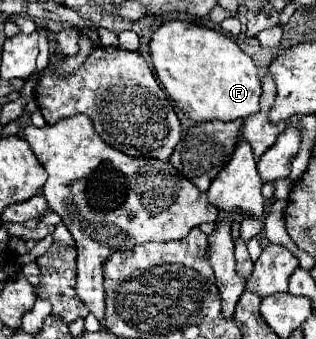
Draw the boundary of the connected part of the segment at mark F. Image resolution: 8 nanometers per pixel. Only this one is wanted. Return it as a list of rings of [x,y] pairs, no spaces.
[[[167,21],[151,37],[151,61],[175,105],[193,121],[235,121],[259,111],[261,81],[249,55],[227,35],[189,21]]]

